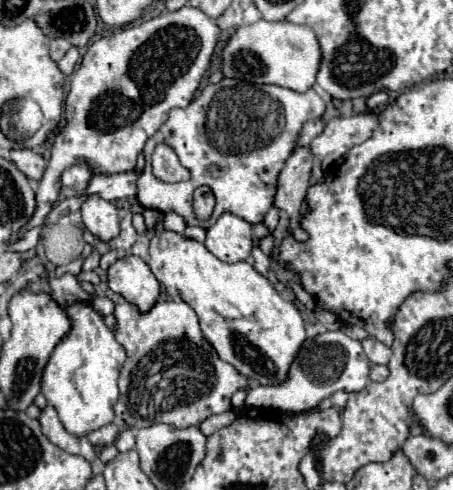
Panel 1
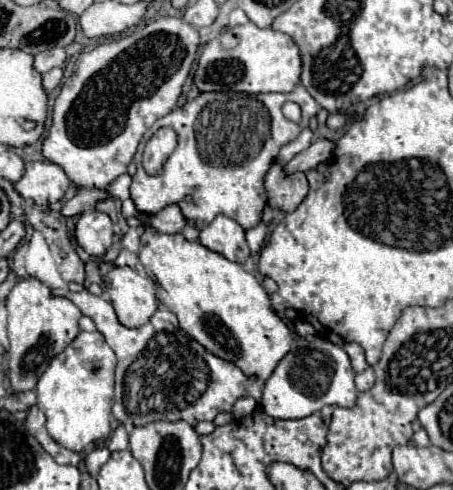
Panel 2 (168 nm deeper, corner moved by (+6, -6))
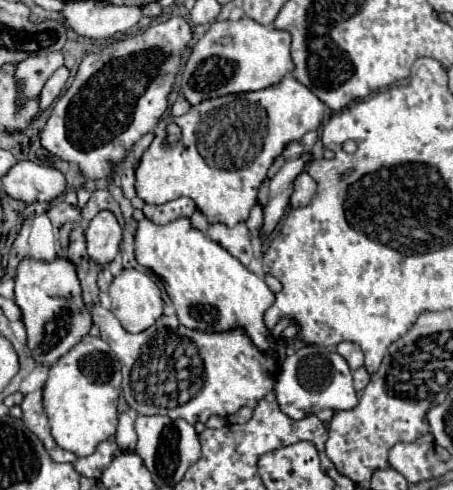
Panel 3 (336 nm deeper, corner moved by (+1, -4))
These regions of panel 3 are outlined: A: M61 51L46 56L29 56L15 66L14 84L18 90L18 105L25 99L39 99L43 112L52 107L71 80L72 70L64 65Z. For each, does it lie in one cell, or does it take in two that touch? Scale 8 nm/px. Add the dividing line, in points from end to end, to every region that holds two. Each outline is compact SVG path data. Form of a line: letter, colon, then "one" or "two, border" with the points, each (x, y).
A: two, border (64, 65), (61, 65), (46, 80), (38, 95), (39, 98)

